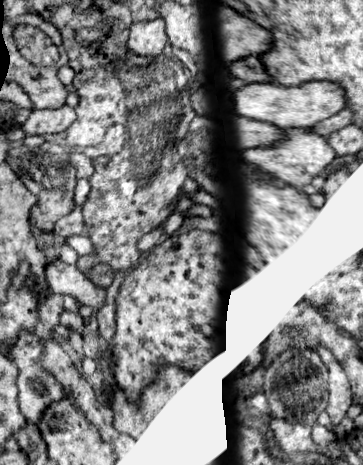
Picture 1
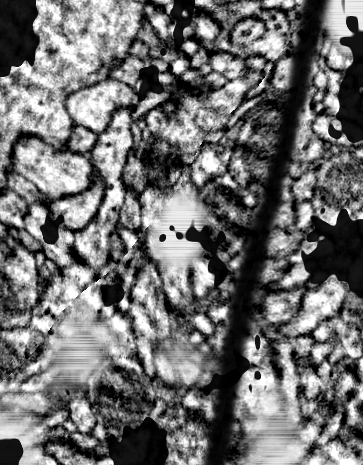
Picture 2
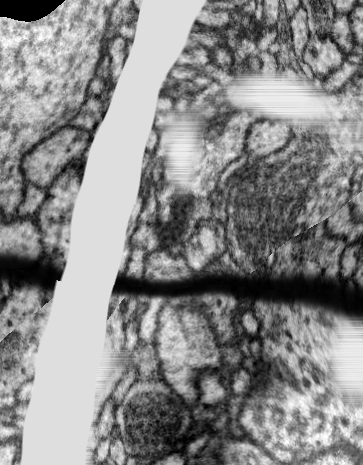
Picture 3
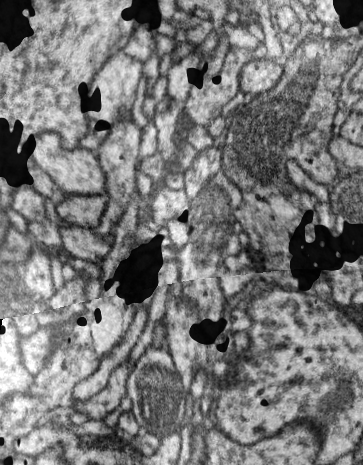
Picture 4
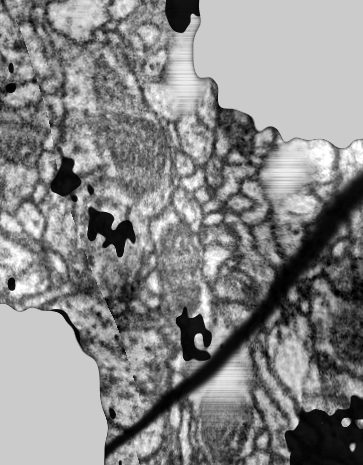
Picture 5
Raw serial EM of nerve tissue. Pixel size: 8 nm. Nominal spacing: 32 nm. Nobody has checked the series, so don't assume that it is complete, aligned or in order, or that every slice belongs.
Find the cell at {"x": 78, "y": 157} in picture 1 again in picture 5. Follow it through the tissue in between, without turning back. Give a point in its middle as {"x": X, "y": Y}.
{"x": 47, "y": 162}

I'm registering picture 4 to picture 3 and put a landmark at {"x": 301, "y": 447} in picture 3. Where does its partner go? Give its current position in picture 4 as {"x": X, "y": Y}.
{"x": 265, "y": 422}

